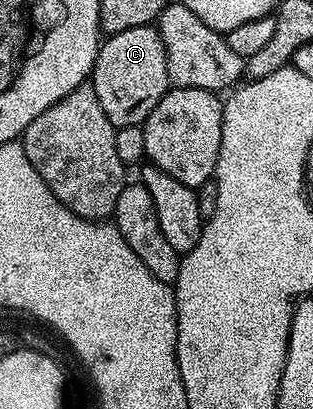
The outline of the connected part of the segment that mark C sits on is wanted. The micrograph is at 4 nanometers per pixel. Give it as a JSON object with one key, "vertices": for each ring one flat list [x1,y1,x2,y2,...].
{"vertices":[[150,24,139,28,127,28,118,34,108,35,102,41,97,59,93,65,91,85,95,88,95,96,99,96,99,104,103,112,107,112,107,120,115,127,141,126,147,116,163,100,163,96,171,89,167,72,167,52,163,48,163,40,159,36,156,25]]}

